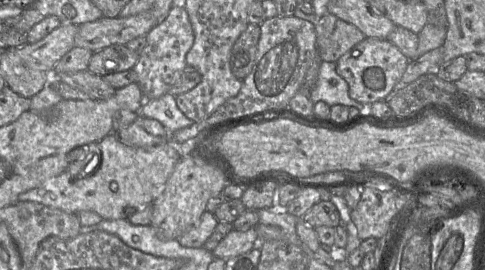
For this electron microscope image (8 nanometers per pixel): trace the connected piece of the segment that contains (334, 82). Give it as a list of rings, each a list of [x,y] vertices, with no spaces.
[[[324,61],[320,64],[317,82],[311,89],[311,100],[314,104],[319,101],[325,102],[330,107],[334,105],[355,107],[359,112],[363,111],[364,105],[349,96],[348,84],[337,73],[336,63]]]

